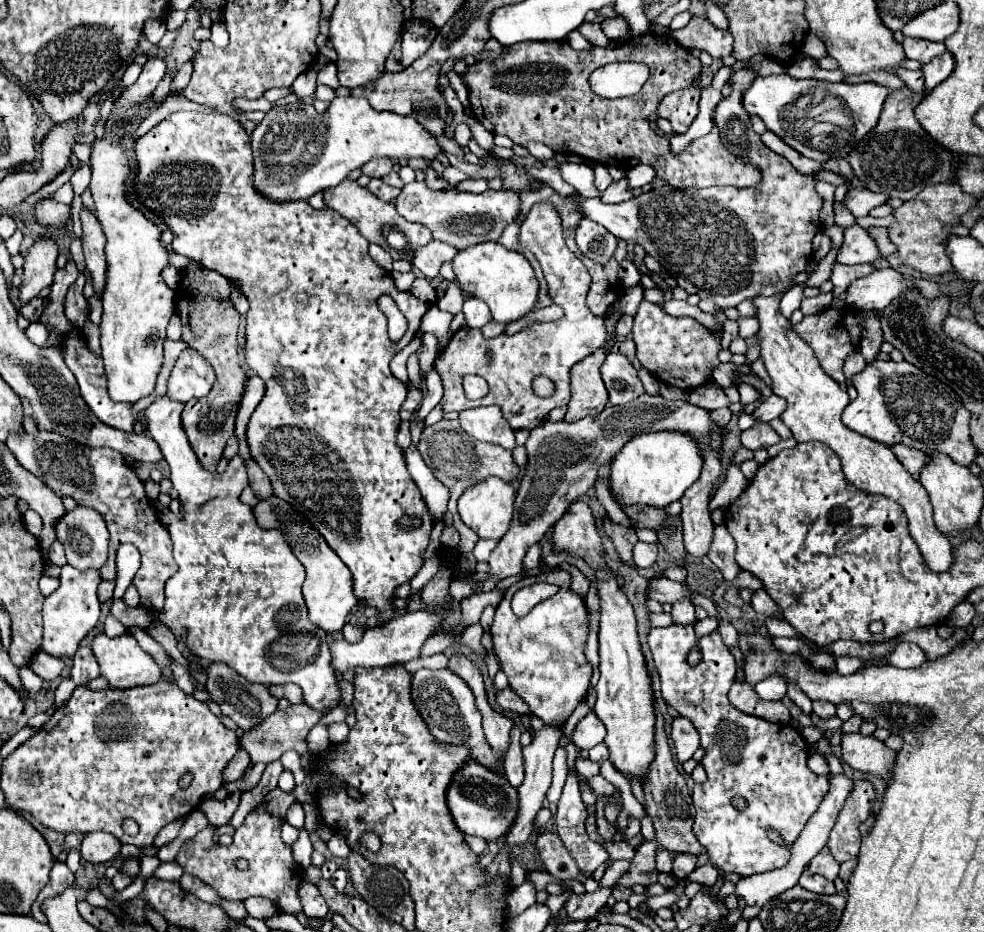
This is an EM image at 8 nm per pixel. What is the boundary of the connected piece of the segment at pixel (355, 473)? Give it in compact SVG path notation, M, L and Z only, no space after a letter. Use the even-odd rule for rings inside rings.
M174 112L166 120L162 120L160 124L156 124L146 136L138 138L136 144L134 144L134 150L136 150L136 158L138 158L138 174L136 174L136 180L134 180L134 184L138 188L138 200L146 208L154 210L166 222L166 226L174 232L172 248L178 254L190 256L198 264L220 272L228 280L234 280L242 288L242 292L246 294L246 298L250 302L250 310L246 314L246 346L244 346L246 364L248 364L250 372L260 376L266 384L266 394L264 394L262 402L258 404L258 408L254 410L254 414L248 422L248 430L246 430L246 438L248 438L252 458L258 462L258 466L270 478L274 494L278 498L286 500L292 508L296 508L296 512L304 514L310 520L310 524L324 536L328 546L350 568L352 578L354 578L354 594L360 600L366 600L370 606L376 606L376 608L382 610L380 622L392 618L394 608L390 606L390 600L394 596L394 588L404 584L404 582L410 582L412 576L420 570L420 566L422 566L420 552L428 546L430 530L432 530L434 520L428 512L428 506L424 504L424 498L420 496L420 490L416 488L416 484L412 484L412 476L408 476L408 470L406 470L406 464L404 464L404 452L396 444L396 432L398 432L398 424L400 424L398 412L400 412L402 402L406 400L408 388L406 388L404 382L400 382L392 376L388 364L390 364L392 356L414 338L414 332L418 332L420 320L422 320L428 304L418 300L410 292L400 292L394 286L394 280L392 280L390 272L380 268L368 256L368 240L354 228L354 224L350 224L350 220L342 218L338 212L334 212L330 208L314 210L308 202L302 202L302 200L292 202L292 204L272 204L272 202L268 204L268 200L264 200L260 194L256 194L256 190L252 190L250 136L242 128L242 124L238 120L234 120L232 116L200 114L200 112ZM382 294L390 294L394 298L394 302L398 304L400 312L408 320L408 332L400 338L400 342L392 342L388 338L386 316L380 312L380 308L376 304L378 296L382 296ZM402 514L424 514L422 528L416 528L416 530L410 530L410 532L400 530L396 526L396 520Z

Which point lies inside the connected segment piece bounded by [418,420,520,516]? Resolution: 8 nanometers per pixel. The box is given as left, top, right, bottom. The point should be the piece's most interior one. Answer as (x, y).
(457, 461)

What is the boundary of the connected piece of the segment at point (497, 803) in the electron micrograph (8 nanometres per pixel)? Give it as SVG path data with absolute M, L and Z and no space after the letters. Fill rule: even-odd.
M466 762L458 772L454 772L448 788L446 788L446 804L456 822L456 826L472 836L480 838L498 838L508 832L508 824L512 824L512 816L516 816L516 788L508 784L504 776L496 776L482 768L476 762Z

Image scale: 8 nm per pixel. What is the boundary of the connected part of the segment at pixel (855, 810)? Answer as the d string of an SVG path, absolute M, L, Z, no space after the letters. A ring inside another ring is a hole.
M856 780L828 838L828 848L838 862L846 862L858 856L862 840L858 826L866 822L870 814L874 814L874 804L876 804L874 786L868 780Z

